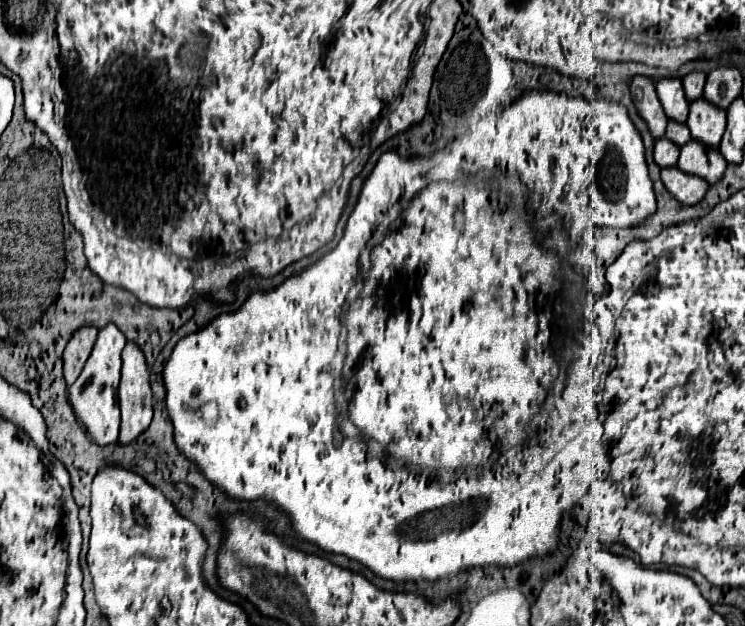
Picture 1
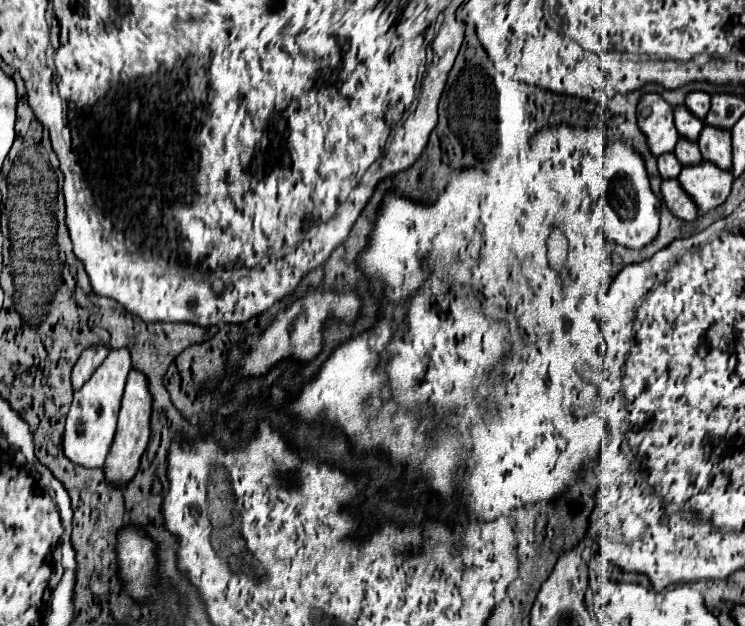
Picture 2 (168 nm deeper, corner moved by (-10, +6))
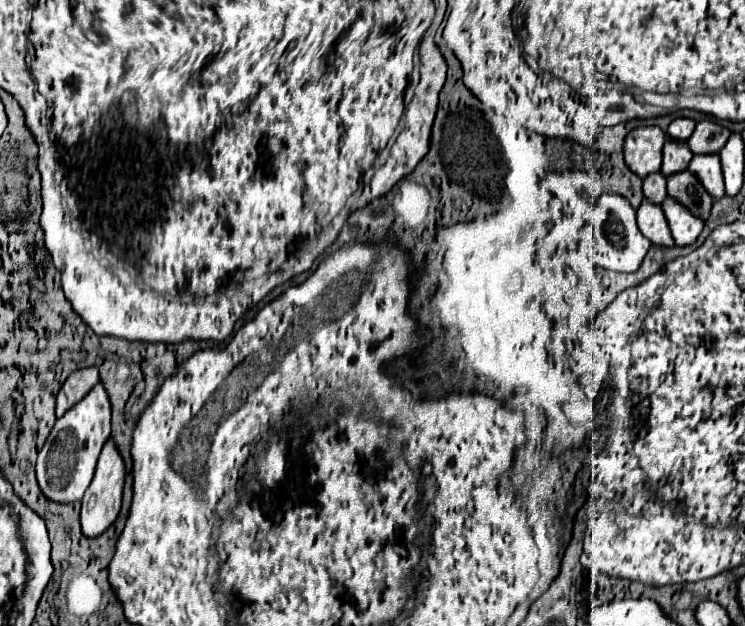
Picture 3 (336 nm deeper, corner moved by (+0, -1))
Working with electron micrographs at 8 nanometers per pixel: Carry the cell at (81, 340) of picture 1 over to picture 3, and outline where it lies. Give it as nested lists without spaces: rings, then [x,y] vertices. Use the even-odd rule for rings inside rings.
[[[86,367],[86,369],[76,369],[66,383],[62,385],[58,399],[56,399],[56,415],[62,417],[76,401],[80,401],[96,383],[98,383],[98,369],[96,367]]]

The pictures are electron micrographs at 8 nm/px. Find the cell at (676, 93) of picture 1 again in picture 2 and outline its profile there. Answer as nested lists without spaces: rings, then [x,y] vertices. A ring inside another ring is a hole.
[[[684,106],[674,108],[674,120],[676,120],[676,130],[682,138],[690,142],[698,142],[700,130],[704,128],[704,122],[698,120],[694,114],[690,114]]]

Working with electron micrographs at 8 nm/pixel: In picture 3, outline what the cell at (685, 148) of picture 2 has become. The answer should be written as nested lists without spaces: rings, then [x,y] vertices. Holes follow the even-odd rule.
[[[690,171],[672,173],[668,177],[668,195],[698,213],[704,221],[708,219],[712,197],[706,193],[706,189],[702,189],[702,183]]]

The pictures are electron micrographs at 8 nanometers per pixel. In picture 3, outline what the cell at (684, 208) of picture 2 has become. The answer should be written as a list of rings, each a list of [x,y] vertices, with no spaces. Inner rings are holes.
[[[644,199],[636,215],[638,215],[638,227],[642,229],[644,237],[648,237],[656,245],[668,245],[668,247],[674,245],[674,237],[670,237],[670,227],[666,225],[666,217],[660,205],[654,205],[652,201]]]

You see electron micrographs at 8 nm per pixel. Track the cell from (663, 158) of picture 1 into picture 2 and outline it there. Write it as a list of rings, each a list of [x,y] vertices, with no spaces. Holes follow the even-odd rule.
[[[664,154],[658,158],[658,172],[664,180],[666,178],[678,178],[680,170],[682,170],[682,166],[680,166],[680,162],[676,162],[674,154]]]

